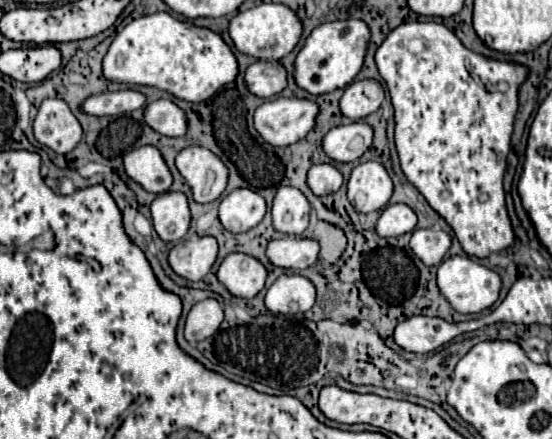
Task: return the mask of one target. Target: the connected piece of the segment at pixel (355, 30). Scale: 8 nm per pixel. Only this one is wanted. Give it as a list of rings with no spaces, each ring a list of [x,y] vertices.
[[[359,19],[323,23],[311,31],[295,57],[295,83],[311,95],[323,95],[349,85],[361,71],[369,43],[369,27]]]

